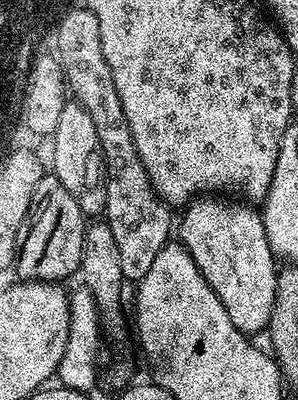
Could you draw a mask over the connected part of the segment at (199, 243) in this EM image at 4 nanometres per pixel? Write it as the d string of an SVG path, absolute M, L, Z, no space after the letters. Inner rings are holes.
M197 197L183 208L184 216L178 219L178 239L184 248L194 257L194 265L206 277L210 289L218 293L218 301L226 305L226 313L230 313L230 321L240 331L253 333L263 332L270 321L270 313L274 309L276 300L276 277L278 274L278 259L270 249L270 241L266 237L264 217L255 206L247 202L235 203L224 197Z

